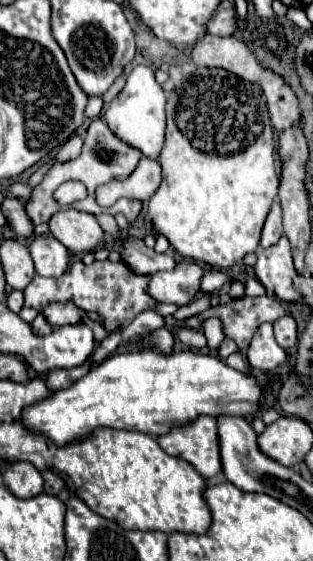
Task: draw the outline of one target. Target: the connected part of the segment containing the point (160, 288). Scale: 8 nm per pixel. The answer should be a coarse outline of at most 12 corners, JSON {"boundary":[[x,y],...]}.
{"boundary":[[177,262],[147,292],[181,308],[201,292],[203,268]]}

